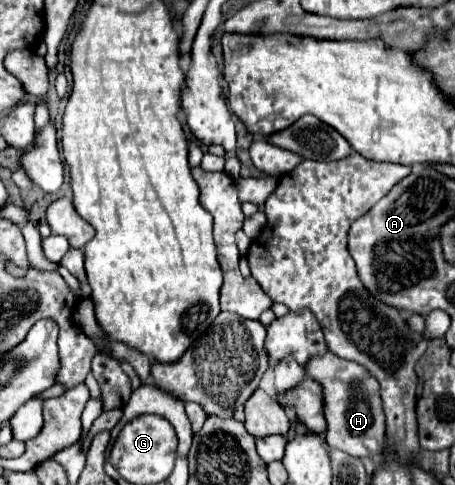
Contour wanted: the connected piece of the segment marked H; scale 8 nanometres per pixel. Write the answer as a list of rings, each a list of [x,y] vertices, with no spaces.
[[[328,352],[324,358],[312,358],[306,366],[306,374],[320,382],[324,394],[322,414],[326,418],[326,442],[332,448],[338,448],[346,454],[356,458],[374,458],[382,452],[382,444],[386,438],[386,424],[380,400],[380,384],[364,366],[338,358],[336,354]]]

